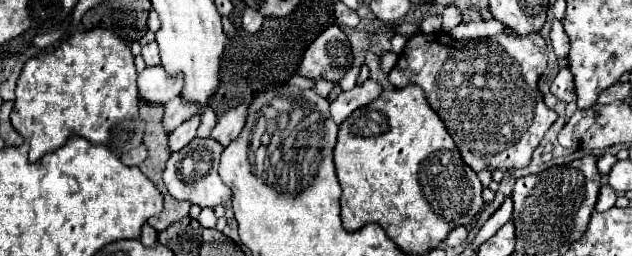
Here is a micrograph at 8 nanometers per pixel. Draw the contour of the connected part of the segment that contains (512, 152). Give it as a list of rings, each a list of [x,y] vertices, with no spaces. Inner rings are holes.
[[[442,31],[418,33],[408,39],[404,51],[400,53],[396,67],[390,71],[390,83],[394,87],[406,87],[416,83],[426,91],[428,103],[446,123],[446,129],[452,135],[454,143],[458,145],[462,159],[476,173],[480,173],[482,169],[508,171],[526,167],[530,163],[532,153],[542,141],[544,133],[558,119],[556,111],[552,111],[550,107],[546,109],[542,93],[538,91],[538,79],[544,73],[546,65],[548,65],[546,41],[538,33],[528,35],[526,39],[514,33],[498,33],[486,39],[462,39],[462,41],[450,39]]]

